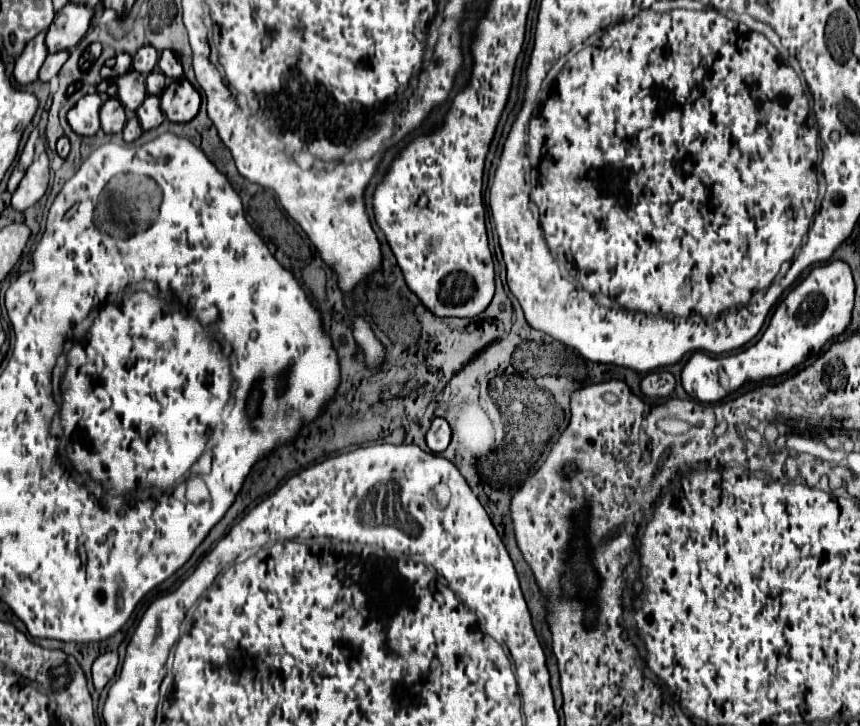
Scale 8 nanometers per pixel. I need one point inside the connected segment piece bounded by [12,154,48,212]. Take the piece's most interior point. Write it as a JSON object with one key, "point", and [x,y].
{"point":[34,184]}

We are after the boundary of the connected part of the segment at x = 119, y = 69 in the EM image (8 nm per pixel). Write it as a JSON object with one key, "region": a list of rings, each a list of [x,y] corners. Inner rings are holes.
{"region":[[[120,53],[116,56],[116,64],[112,68],[114,76],[120,76],[132,69],[132,58],[127,53]]]}

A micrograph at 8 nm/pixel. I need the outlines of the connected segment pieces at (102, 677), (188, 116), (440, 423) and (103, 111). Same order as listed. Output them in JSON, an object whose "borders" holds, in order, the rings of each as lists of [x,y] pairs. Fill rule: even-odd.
{"borders":[[[[106,652],[106,654],[96,658],[96,662],[92,666],[92,682],[94,682],[94,688],[98,692],[114,678],[116,666],[118,666],[118,654],[116,652]]],[[[178,78],[160,94],[160,106],[170,122],[190,122],[198,114],[200,94],[186,78]]],[[[434,418],[430,430],[426,432],[426,446],[434,452],[440,454],[446,450],[446,446],[450,444],[450,426],[444,418]]],[[[110,98],[102,104],[100,108],[100,122],[102,122],[102,130],[106,134],[114,134],[114,132],[122,132],[124,124],[126,124],[126,114],[124,108],[120,104],[120,100]]]]}

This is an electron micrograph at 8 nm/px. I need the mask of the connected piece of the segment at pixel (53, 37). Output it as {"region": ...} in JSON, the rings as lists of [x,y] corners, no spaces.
{"region":[[[66,4],[62,10],[56,12],[48,34],[46,46],[48,52],[60,52],[74,48],[80,38],[86,34],[90,22],[94,18],[94,10],[88,4]]]}

